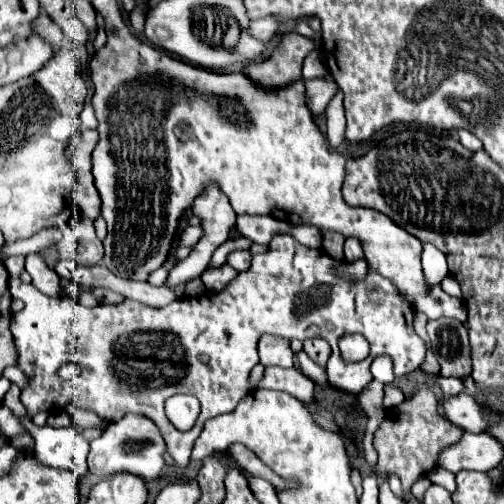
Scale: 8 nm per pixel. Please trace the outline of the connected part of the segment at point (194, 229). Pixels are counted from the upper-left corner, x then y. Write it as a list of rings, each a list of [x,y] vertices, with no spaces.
[[[188,226],[184,229],[180,236],[178,234],[177,241],[180,247],[193,247],[203,235],[200,226]]]

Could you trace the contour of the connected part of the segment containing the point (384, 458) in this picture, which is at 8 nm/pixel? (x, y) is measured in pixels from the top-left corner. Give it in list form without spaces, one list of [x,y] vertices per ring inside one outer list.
[[[419,390],[413,398],[403,400],[399,406],[387,410],[385,420],[375,432],[375,448],[379,452],[377,476],[389,476],[395,472],[403,482],[403,492],[411,496],[413,482],[437,466],[437,456],[443,448],[455,444],[463,430],[453,426],[439,414],[439,402],[431,390]]]

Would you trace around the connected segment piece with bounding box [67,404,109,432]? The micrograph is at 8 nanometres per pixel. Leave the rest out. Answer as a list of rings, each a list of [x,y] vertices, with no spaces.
[[[69,404],[67,406],[67,412],[71,414],[71,418],[73,418],[73,422],[77,424],[77,428],[79,430],[85,430],[85,428],[97,428],[97,430],[105,430],[107,428],[107,420],[101,420],[95,412],[89,412],[89,410],[85,410],[85,408],[77,408],[77,406],[73,406],[73,404]]]

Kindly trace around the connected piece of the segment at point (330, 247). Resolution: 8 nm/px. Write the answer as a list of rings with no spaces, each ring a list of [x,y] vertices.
[[[323,232],[323,250],[333,258],[343,258],[345,238],[337,232]]]

